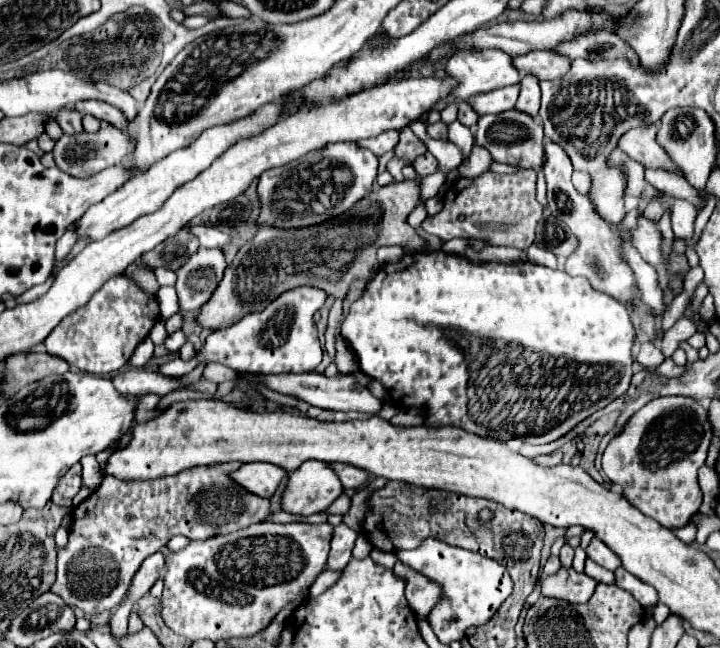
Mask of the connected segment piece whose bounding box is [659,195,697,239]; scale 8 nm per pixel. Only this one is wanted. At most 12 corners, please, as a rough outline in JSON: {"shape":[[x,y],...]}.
{"shape":[[659,197],[671,207],[675,237],[691,239],[697,209],[683,199]]}

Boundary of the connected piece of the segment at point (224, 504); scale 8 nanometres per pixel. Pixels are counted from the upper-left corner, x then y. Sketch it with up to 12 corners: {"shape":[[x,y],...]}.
{"shape":[[238,461],[105,475],[73,511],[51,591],[117,607],[143,559],[269,517]]}

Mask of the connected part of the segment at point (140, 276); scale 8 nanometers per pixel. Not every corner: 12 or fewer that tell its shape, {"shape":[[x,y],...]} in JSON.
{"shape":[[133,263],[127,267],[131,275],[141,287],[157,293],[159,283],[153,271],[141,269]]}

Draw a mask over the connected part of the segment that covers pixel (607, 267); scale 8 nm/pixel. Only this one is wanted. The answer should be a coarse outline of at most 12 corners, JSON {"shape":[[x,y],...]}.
{"shape":[[545,141],[543,173],[553,217],[579,245],[569,275],[635,309],[633,269],[619,229],[571,183],[569,155]]}

